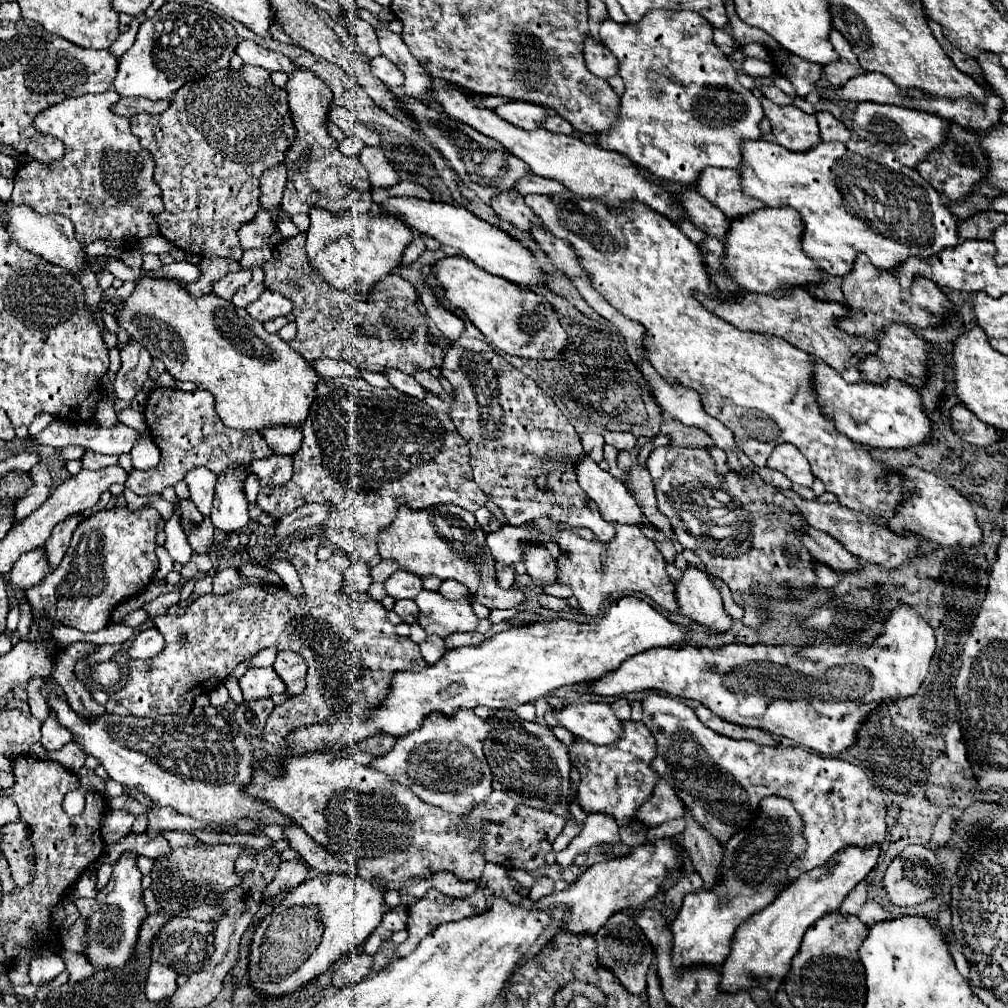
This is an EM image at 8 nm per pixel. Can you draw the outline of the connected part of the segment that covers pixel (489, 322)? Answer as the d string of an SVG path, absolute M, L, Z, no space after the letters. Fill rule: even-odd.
M462 255L444 257L434 263L434 275L450 305L462 309L496 349L526 359L554 359L564 349L566 331L544 295L490 275Z

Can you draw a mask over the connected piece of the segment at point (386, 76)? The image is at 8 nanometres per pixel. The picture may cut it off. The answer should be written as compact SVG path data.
M374 57L370 61L370 67L372 67L372 73L384 83L388 85L390 89L394 87L402 87L404 85L404 73L386 57Z

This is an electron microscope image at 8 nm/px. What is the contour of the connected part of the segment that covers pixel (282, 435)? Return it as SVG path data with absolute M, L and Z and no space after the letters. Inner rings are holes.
M274 425L260 433L268 447L280 455L294 455L302 443L302 429L296 425Z

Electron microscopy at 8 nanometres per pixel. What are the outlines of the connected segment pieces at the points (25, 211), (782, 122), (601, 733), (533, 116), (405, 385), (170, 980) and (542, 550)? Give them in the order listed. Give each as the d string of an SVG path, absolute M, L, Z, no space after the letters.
M12 201L4 203L4 211L6 211L6 219L4 225L10 233L10 237L26 251L32 251L34 255L44 257L50 263L56 263L72 273L80 271L86 265L86 255L82 251L82 245L74 239L74 225L68 217L58 215L58 213L50 213L50 215L42 215L36 213L36 209L26 207L26 205L14 205Z
M762 97L762 107L772 123L772 135L778 145L790 151L806 151L820 141L814 115L804 113L796 105L776 105L768 97Z
M572 703L550 711L572 735L596 745L610 745L622 733L620 721L608 703Z
M510 101L510 103L496 107L494 111L504 121L508 121L520 129L526 129L526 131L542 127L542 121L546 121L546 117L550 115L548 107L536 105L536 103L526 103L526 101Z
M392 369L392 373L384 373L384 375L390 381L390 385L396 387L398 391L402 391L406 395L412 395L412 397L420 397L420 399L426 397L424 387L414 377L408 377L406 373L400 373L398 369Z
M152 963L148 969L148 977L146 977L146 985L144 985L144 993L150 1001L160 1001L164 997L172 997L172 993L176 991L176 971L160 965L160 963Z
M524 545L522 563L538 587L556 581L556 561L550 557L544 545Z

